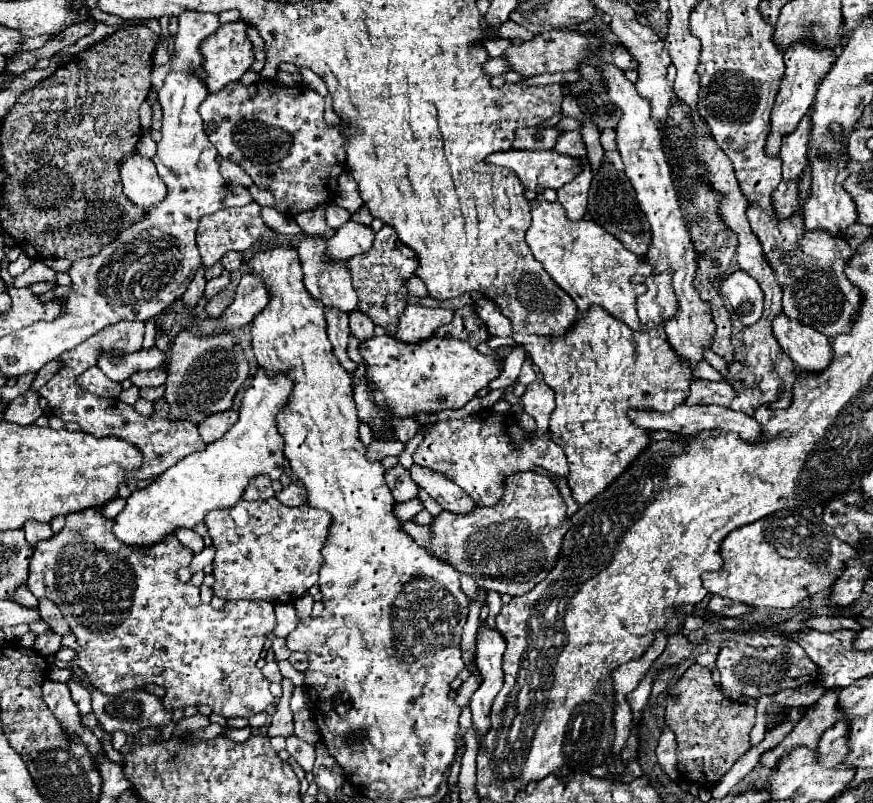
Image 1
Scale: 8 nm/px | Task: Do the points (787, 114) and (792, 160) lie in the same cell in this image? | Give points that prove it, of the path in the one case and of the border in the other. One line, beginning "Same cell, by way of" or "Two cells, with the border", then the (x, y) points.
Two cells, with the border (778, 157), (784, 139), (789, 137), (789, 134), (792, 134), (797, 129), (799, 122), (808, 115)

